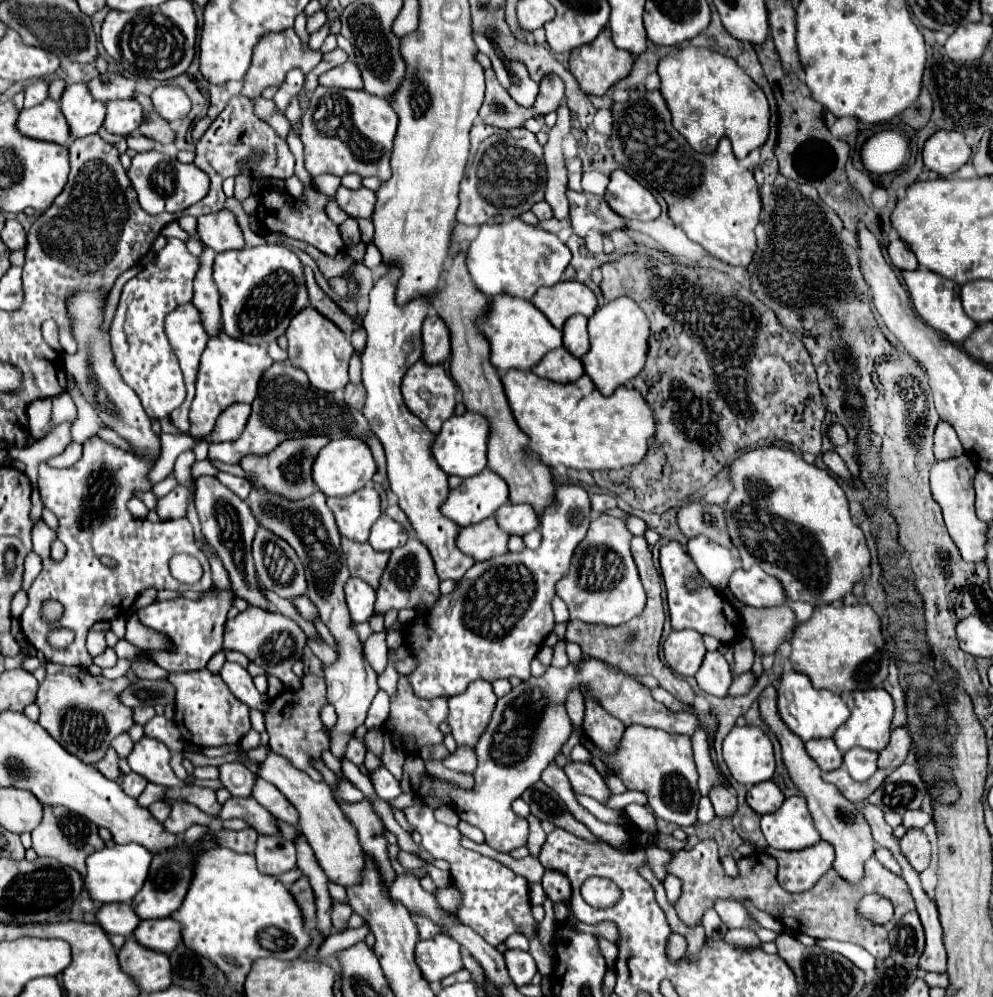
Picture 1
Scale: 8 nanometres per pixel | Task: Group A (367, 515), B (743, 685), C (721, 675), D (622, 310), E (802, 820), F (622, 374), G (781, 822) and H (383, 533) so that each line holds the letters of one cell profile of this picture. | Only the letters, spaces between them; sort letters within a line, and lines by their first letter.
A
B
C
D F
E G
H

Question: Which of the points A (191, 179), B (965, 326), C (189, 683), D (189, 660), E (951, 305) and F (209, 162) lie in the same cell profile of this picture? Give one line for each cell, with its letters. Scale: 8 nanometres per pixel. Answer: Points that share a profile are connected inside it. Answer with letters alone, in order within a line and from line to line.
A
B E
C
D
F

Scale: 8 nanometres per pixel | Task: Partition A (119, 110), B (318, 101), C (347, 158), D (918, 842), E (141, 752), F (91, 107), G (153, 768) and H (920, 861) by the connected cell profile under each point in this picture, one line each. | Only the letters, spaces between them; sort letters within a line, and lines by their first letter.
A
B C
D H
E G
F

